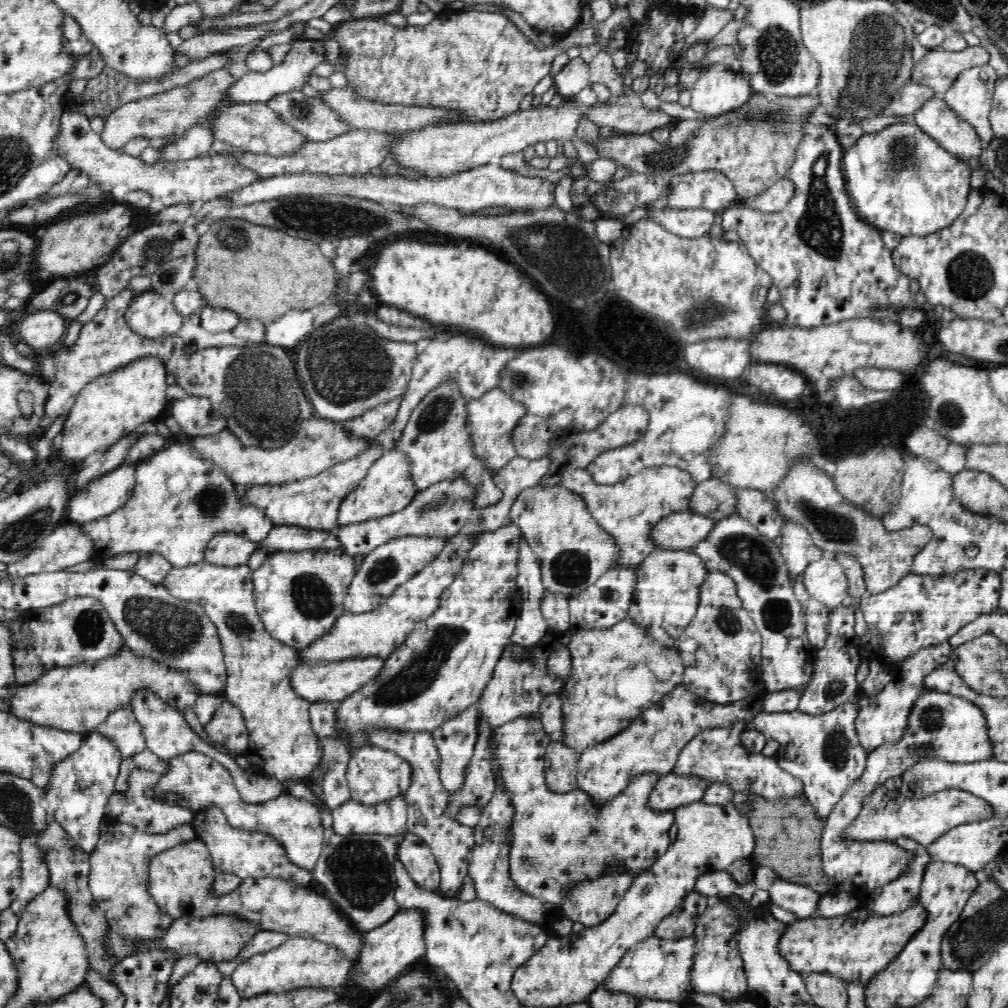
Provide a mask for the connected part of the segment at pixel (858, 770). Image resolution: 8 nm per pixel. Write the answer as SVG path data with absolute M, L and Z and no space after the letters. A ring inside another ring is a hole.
M859 701L846 702L831 712L808 715L793 712L760 712L752 720L752 727L780 744L774 759L778 765L804 785L804 795L814 807L820 820L826 820L848 786L862 776L867 764L868 751L862 748L854 720L858 718Z

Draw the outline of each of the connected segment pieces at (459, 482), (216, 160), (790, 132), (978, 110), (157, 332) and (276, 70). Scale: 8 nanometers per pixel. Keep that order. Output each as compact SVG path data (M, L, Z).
M460 477L442 480L432 484L431 488L418 491L416 497L404 511L394 512L390 516L374 520L364 520L356 524L348 524L338 528L337 538L341 547L350 556L367 555L374 548L390 542L400 536L438 537L448 539L460 531L467 523L470 510L475 509L473 500L476 490L473 486Z
M68 110L60 118L60 134L56 136L56 149L70 163L70 169L80 170L80 174L71 184L69 191L78 190L92 184L99 184L110 191L116 184L126 184L129 190L140 190L151 196L152 202L158 205L187 204L216 197L225 196L227 192L248 186L257 181L259 176L251 168L237 163L234 155L208 154L181 161L156 161L146 163L140 157L128 153L118 153L102 141L100 135L90 126L89 117L78 111Z
M752 92L749 100L732 112L710 116L707 120L679 119L670 129L668 144L655 141L647 134L599 137L594 121L582 117L578 136L596 147L599 158L618 160L636 173L672 178L688 172L720 171L734 185L741 201L753 199L783 178L794 162L803 124L819 104L820 94L800 97L770 97Z
M989 63L964 69L956 77L952 87L941 96L962 120L975 128L982 142L982 152L985 152L994 137L989 112L999 77Z
M151 290L134 296L124 317L132 331L151 339L176 335L184 318L171 301Z
M302 38L294 40L291 50L280 64L274 65L266 72L249 71L227 91L227 98L220 105L233 105L234 103L264 102L272 100L274 96L286 94L296 90L300 92L307 79L311 76L311 70L323 61L325 50L321 41Z

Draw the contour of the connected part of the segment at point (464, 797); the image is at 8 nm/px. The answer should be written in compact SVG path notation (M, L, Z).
M482 713L479 715L477 733L479 737L472 758L464 770L464 786L456 792L448 791L446 815L452 820L456 819L462 807L478 807L482 811L483 807L492 800L496 788L489 751L490 724Z

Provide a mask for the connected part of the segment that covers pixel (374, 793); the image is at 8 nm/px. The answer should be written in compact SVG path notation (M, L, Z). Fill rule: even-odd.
M364 745L352 751L345 774L350 787L350 800L360 804L380 804L384 800L405 794L412 784L412 767L404 758L377 745Z

